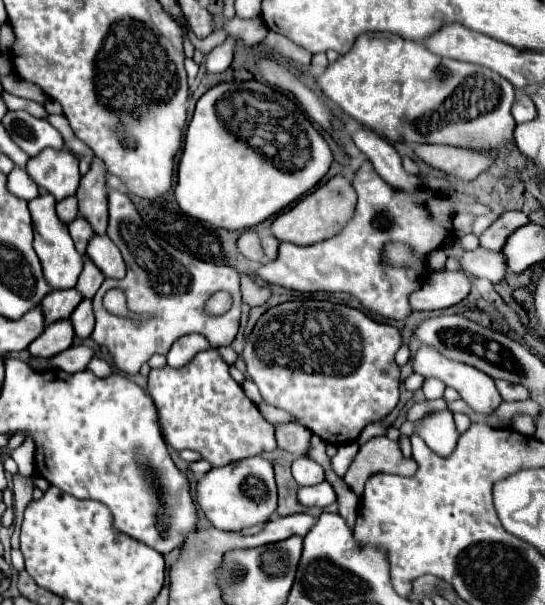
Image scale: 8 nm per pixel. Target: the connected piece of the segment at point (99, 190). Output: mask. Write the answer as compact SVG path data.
M94 157L90 171L80 179L78 187L80 215L86 217L94 233L106 233L108 227L108 189L106 189L106 165Z

